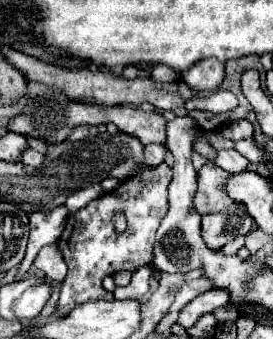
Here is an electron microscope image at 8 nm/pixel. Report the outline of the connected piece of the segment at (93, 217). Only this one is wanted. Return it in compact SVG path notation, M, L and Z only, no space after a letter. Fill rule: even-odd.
M160 165L156 169L144 169L140 175L120 183L118 189L104 195L104 203L100 201L100 211L82 209L70 215L64 231L66 233L64 245L58 245L68 265L68 275L60 289L58 313L64 317L76 305L100 299L102 301L114 299L112 293L104 291L102 279L118 271L136 271L138 267L152 263L156 229L166 211L168 211L168 167ZM116 211L122 211L128 223L126 231L120 235L114 231L114 221L112 221Z

